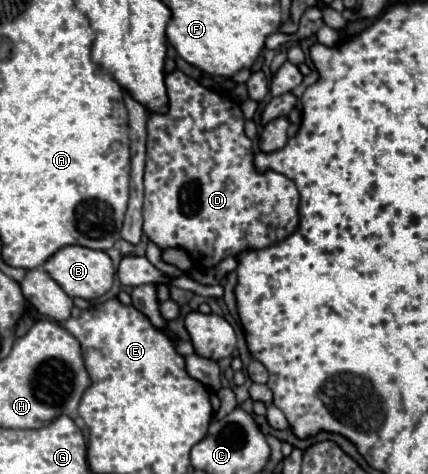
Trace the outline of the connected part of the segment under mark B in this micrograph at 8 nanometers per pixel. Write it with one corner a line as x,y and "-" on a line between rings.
84,246
60,248
52,258
46,260
46,264
42,268
60,284
60,288
64,288
64,292
68,292
70,298
78,296
84,300
96,300
96,298
104,296
112,288
114,274
116,274
114,264
106,252
84,248

